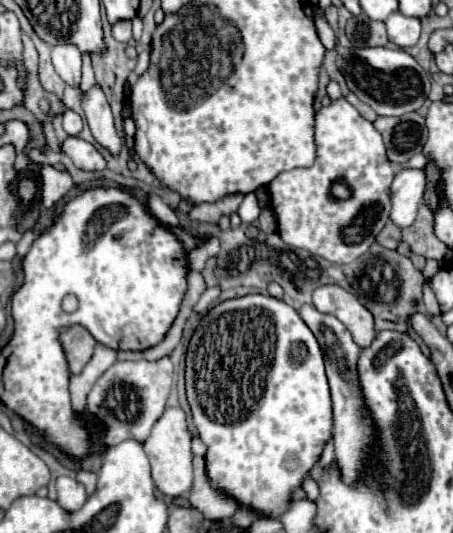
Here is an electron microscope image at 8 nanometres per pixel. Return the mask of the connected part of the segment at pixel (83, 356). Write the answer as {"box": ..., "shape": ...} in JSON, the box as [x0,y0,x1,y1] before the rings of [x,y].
{"box":[61,326,97,374],"shape":[[[69,326],[69,328],[61,330],[61,344],[67,354],[71,374],[79,374],[83,370],[83,366],[91,360],[97,340],[85,328]]]}

